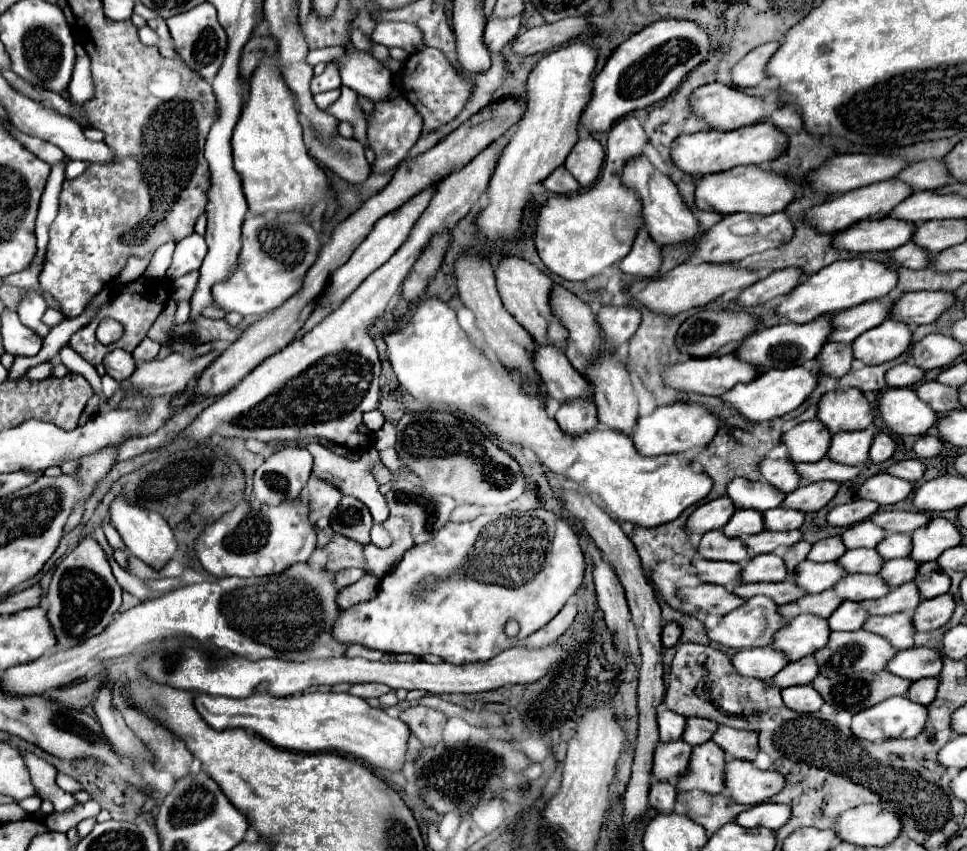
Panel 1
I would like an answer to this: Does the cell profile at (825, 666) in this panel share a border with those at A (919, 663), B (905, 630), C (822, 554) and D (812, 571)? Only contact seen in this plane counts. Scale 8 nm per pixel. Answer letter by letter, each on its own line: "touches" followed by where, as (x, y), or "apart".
A: touches (889, 660)
B: touches (882, 636)
C: apart
D: apart

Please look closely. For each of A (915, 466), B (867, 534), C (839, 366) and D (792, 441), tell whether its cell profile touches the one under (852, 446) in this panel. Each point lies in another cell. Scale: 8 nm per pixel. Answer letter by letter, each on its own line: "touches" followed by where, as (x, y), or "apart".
A: apart
B: apart
C: apart
D: touches (829, 445)

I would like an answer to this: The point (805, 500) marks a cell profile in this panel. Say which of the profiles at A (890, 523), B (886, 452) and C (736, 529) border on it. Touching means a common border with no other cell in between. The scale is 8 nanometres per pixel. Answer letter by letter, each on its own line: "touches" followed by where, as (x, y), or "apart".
A: apart
B: apart
C: apart

